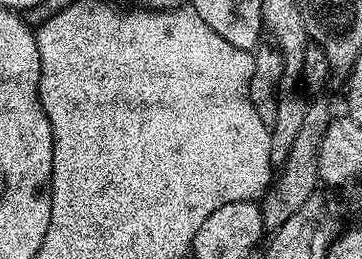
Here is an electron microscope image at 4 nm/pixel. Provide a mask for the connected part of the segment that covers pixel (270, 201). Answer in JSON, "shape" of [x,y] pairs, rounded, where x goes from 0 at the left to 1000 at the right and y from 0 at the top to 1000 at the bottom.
{"shape":[[[862,382],[851,398],[831,517],[820,517],[820,548],[809,548],[809,579],[793,598],[793,622],[768,653],[765,691],[721,761],[727,861],[740,884],[757,888],[798,857],[798,842],[809,842],[809,826],[820,826],[856,776],[848,768],[867,749],[870,722],[884,722],[881,541],[917,459],[920,429],[914,432],[912,409],[898,390]]]}

